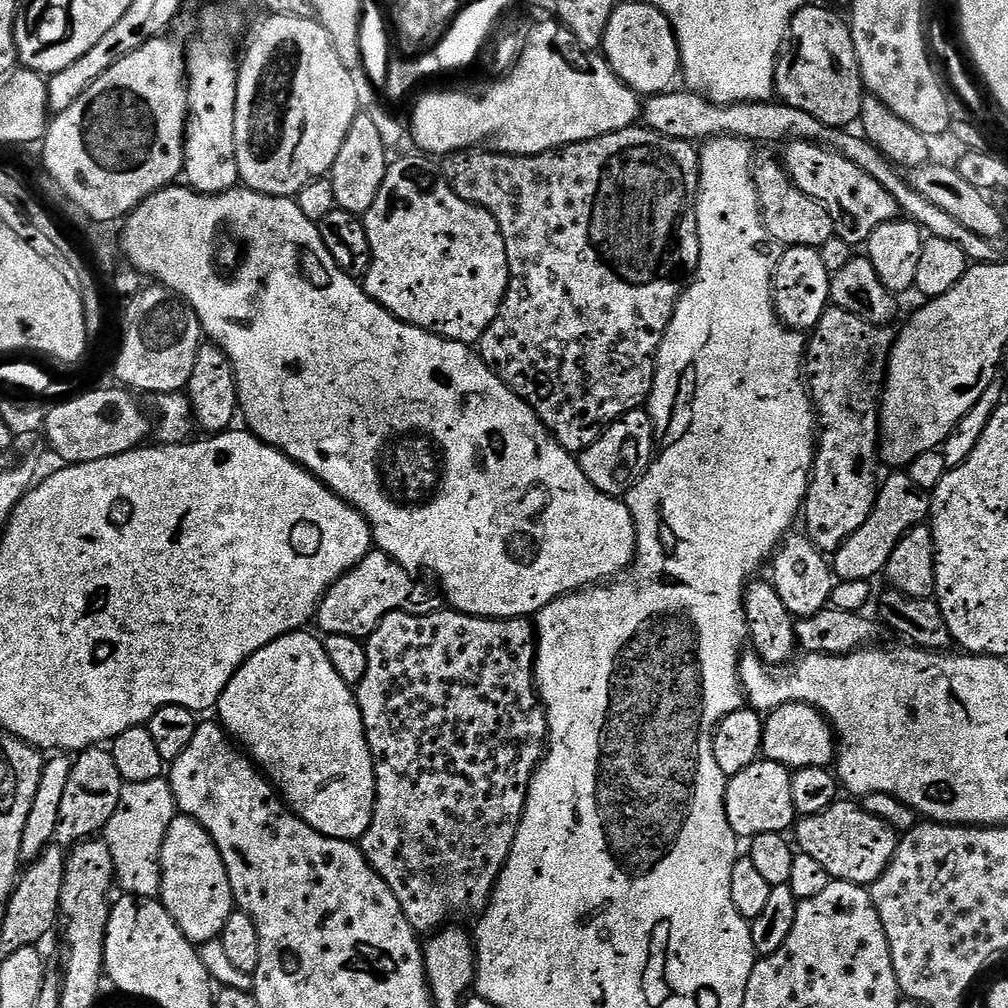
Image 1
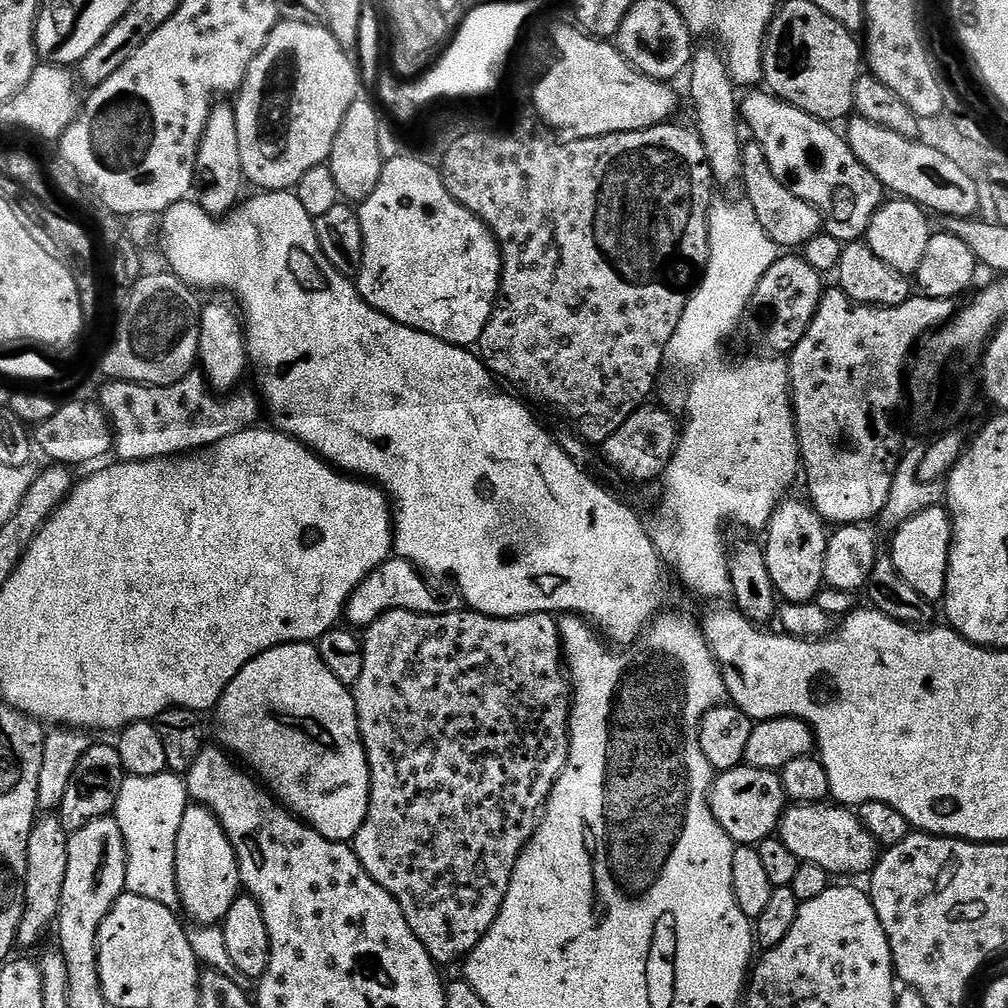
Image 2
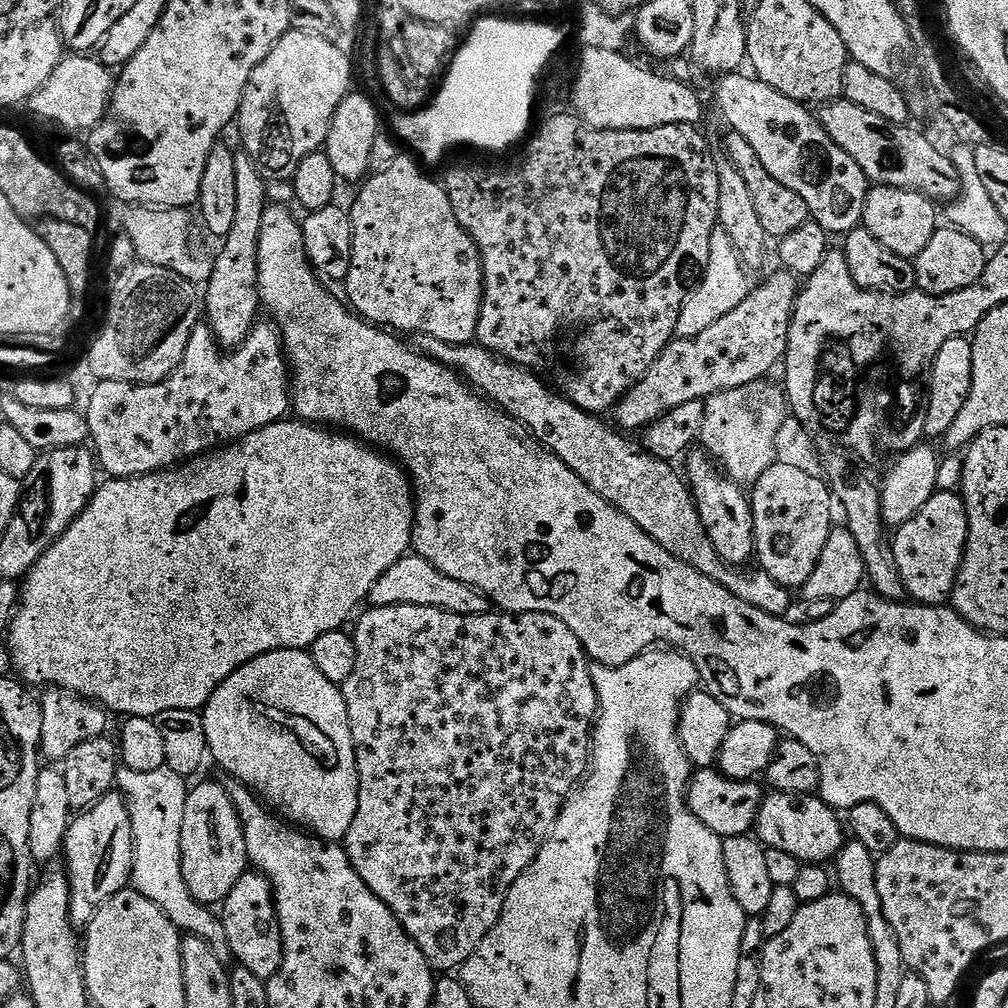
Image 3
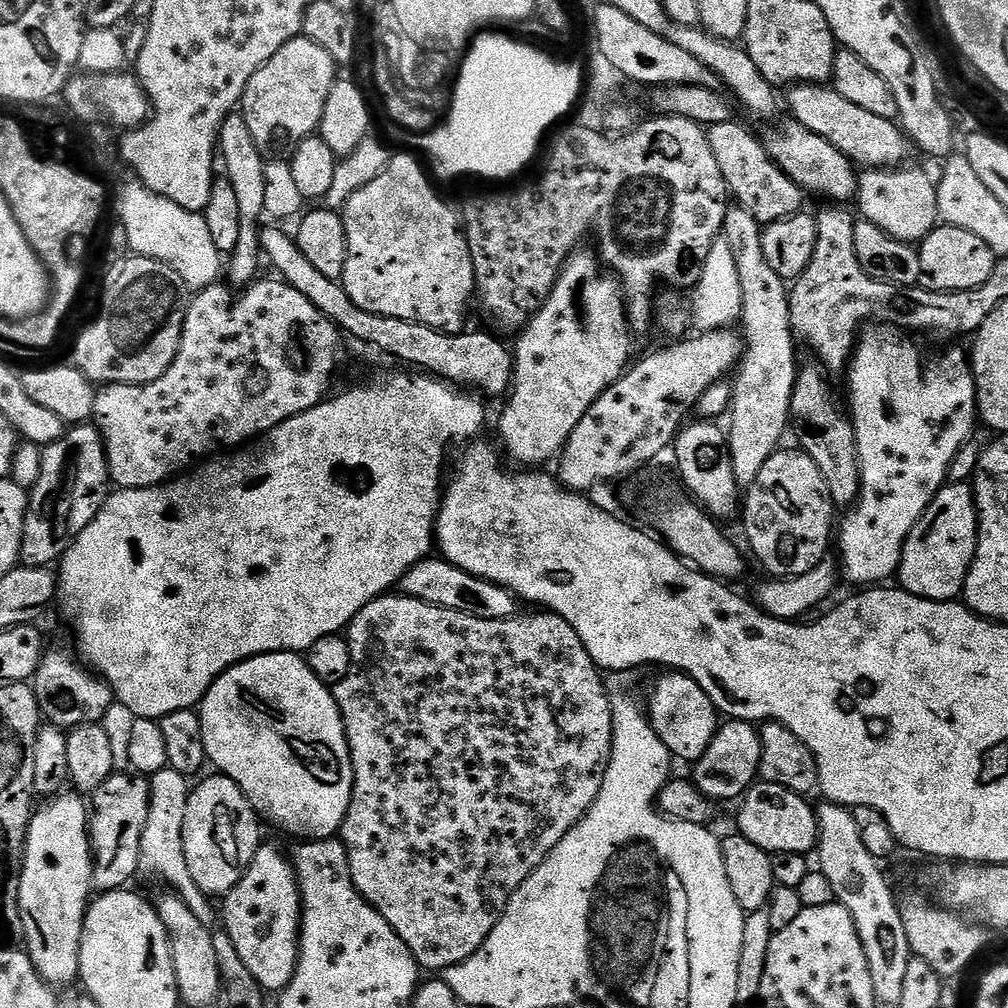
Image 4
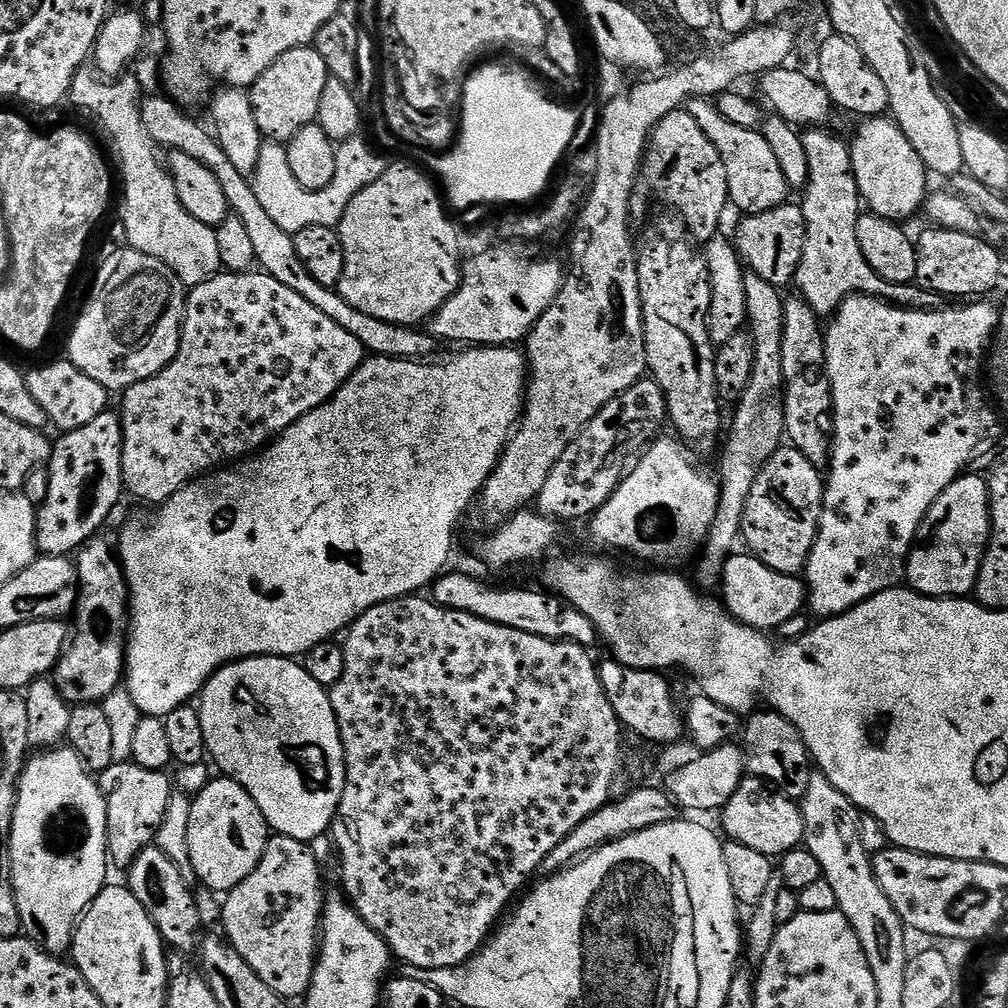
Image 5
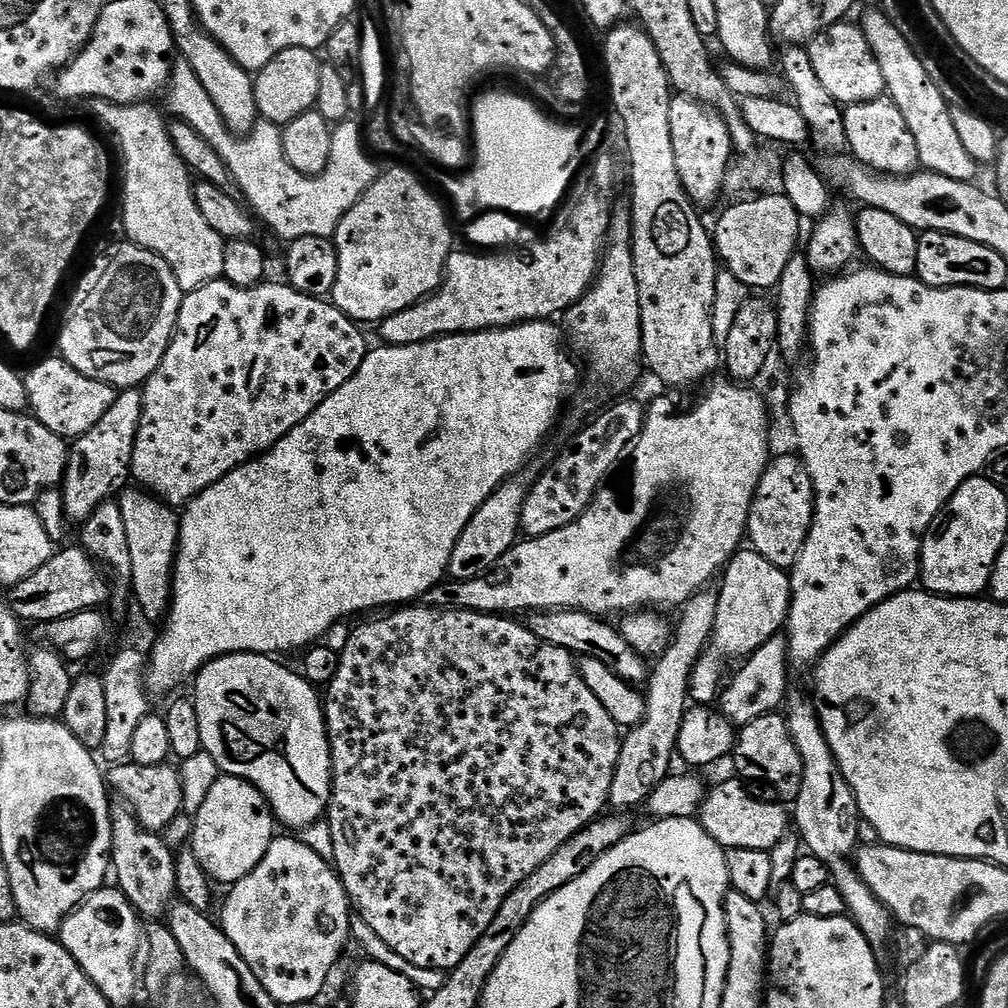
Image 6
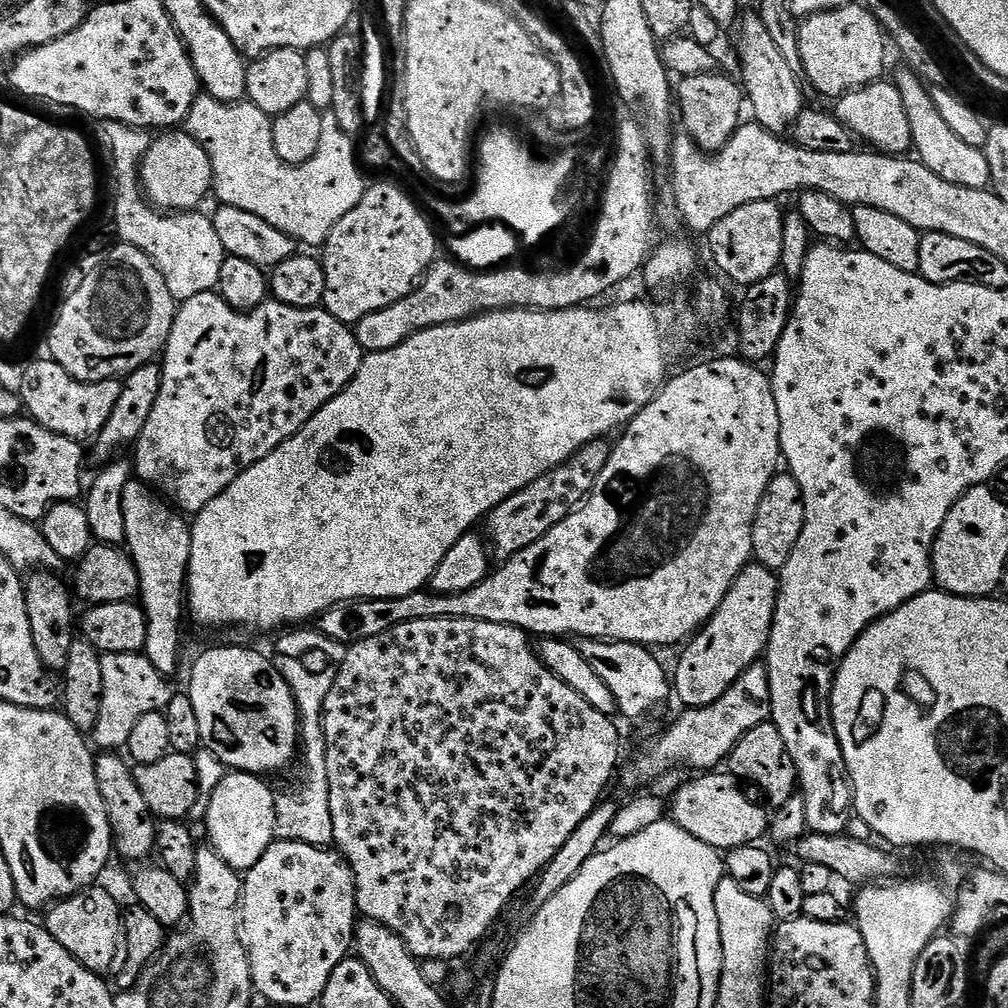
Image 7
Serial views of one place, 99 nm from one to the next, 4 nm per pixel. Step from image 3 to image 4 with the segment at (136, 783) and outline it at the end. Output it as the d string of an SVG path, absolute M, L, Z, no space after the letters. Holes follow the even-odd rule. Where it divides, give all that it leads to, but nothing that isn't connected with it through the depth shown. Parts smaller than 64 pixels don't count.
M163 768L158 774L150 777L150 810L146 818L146 830L142 834L140 847L140 867L146 873L157 876L164 883L165 889L175 892L186 906L198 917L198 922L209 926L217 923L218 912L212 909L213 901L202 890L198 890L198 882L190 874L190 866L186 866L186 850L182 830L186 822L186 802L190 791L189 777L178 774L173 768Z

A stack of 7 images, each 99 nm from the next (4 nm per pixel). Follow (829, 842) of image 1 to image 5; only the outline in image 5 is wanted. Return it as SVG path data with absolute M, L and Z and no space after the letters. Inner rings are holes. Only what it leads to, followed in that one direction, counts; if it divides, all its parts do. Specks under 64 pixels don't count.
M743 779L737 792L722 809L722 816L723 835L728 840L737 840L742 842L742 846L758 850L758 854L779 858L804 844L804 816L800 812L800 804L763 780Z

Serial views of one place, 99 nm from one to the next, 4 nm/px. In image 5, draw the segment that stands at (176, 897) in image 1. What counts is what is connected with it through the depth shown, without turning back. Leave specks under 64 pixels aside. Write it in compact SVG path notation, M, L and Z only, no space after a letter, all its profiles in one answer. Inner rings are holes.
M227 778L219 779L210 781L200 793L195 793L190 810L190 830L186 830L186 842L195 879L200 879L199 883L214 893L227 894L234 886L238 886L238 882L250 875L254 866L258 866L268 845L270 829L262 818L262 810L254 806L254 798L250 798L250 794L246 794L246 790L238 786L238 782Z

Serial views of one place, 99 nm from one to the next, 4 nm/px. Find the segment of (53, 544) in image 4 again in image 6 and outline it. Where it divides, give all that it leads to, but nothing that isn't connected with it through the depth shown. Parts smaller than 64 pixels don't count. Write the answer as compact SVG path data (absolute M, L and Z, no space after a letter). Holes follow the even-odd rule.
M126 388L117 395L114 406L102 414L98 426L71 441L62 481L64 514L69 521L88 520L98 506L109 503L129 483L134 442L141 418L142 395L135 388Z

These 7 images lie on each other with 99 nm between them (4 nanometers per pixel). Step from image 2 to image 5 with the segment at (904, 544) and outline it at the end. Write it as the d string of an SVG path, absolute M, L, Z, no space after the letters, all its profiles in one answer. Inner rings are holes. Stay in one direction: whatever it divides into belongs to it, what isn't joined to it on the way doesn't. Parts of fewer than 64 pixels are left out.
M962 474L953 484L946 486L920 523L906 565L906 584L914 592L921 592L924 596L964 598L975 589L976 579L980 577L980 564L988 549L988 539L992 536L992 496L985 477L983 480L980 476L968 475Z

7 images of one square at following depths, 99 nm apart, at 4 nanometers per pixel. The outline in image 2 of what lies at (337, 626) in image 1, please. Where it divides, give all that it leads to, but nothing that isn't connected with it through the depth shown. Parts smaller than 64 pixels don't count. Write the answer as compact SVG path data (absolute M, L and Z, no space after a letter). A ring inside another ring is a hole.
M399 558L383 560L358 585L352 597L348 599L346 620L349 622L347 621L347 623L353 629L364 630L369 624L373 624L379 616L384 616L387 612L417 612L427 616L441 616L447 612L461 611L465 607L463 596L459 594L439 596L423 578L425 579L421 569L415 568L408 560Z

